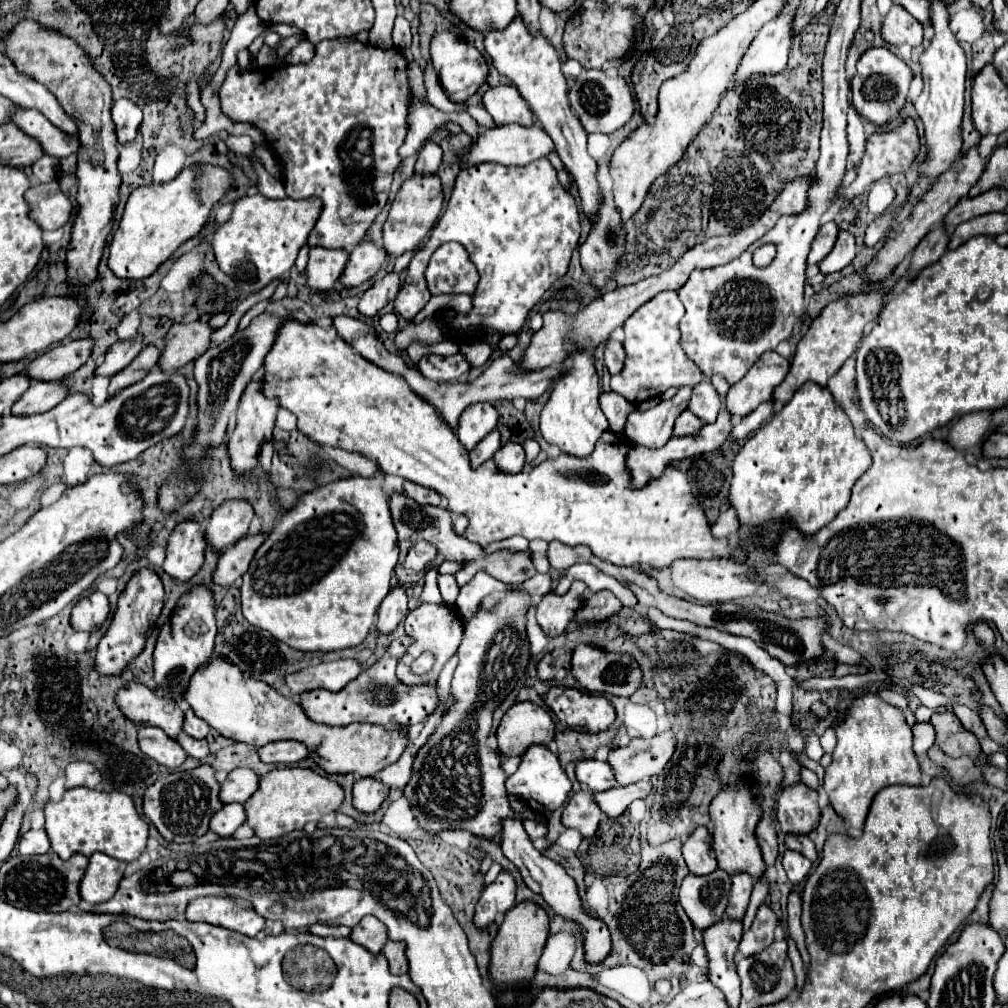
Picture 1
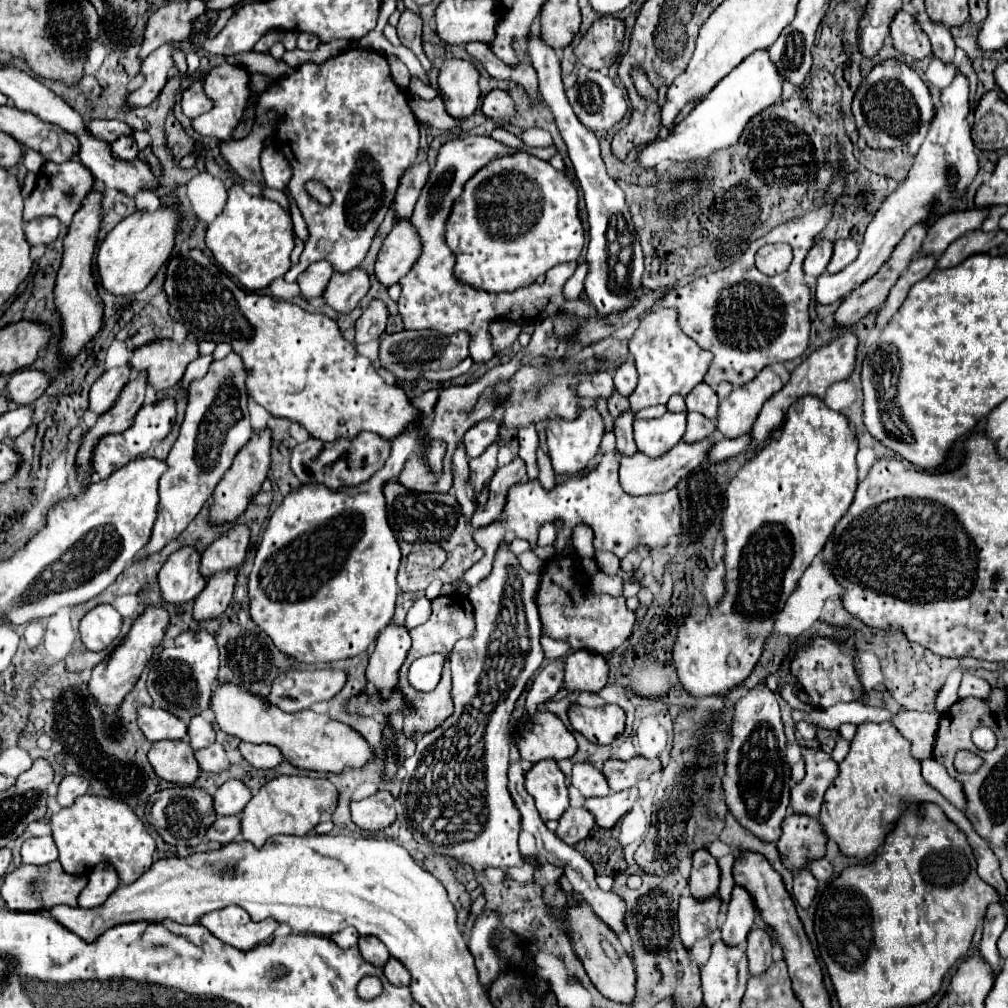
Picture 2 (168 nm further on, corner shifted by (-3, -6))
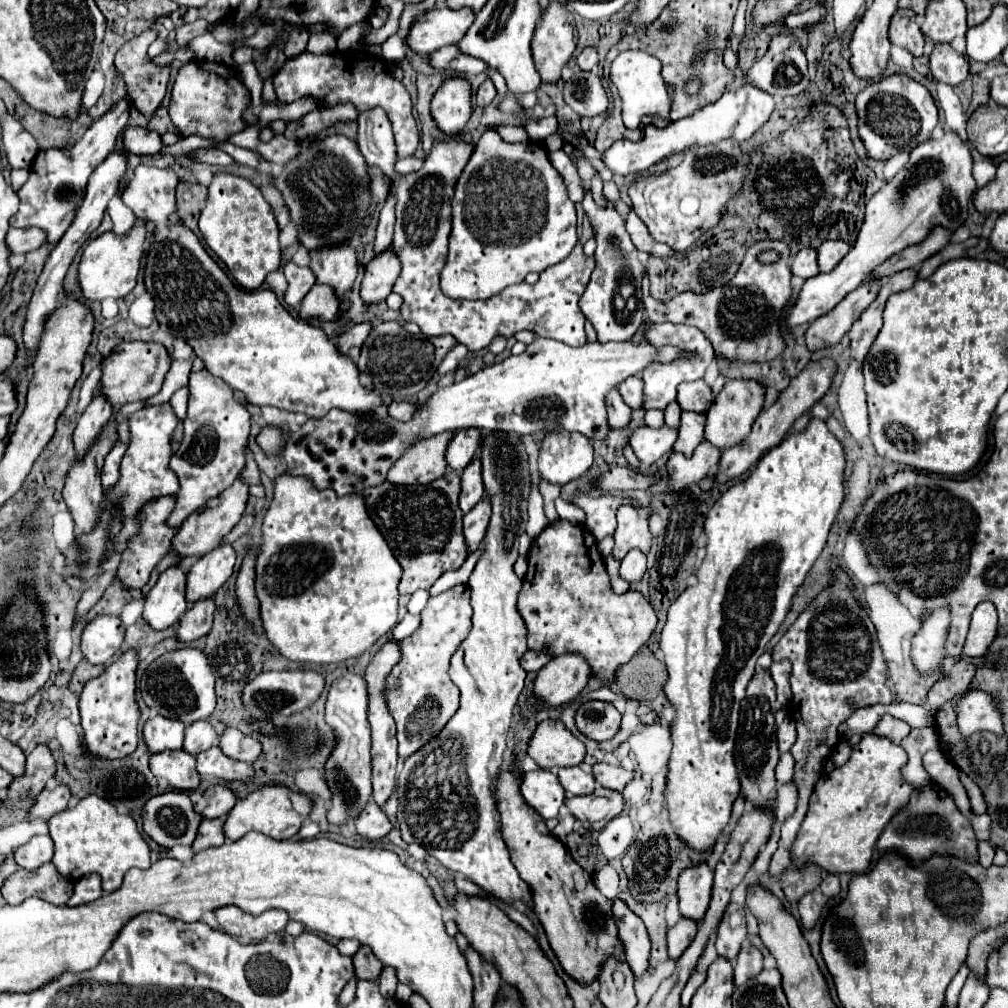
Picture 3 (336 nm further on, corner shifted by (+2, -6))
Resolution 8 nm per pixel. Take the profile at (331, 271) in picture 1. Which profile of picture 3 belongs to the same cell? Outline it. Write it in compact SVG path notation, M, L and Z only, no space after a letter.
M288 262L284 266L284 274L286 274L286 280L288 280L288 290L284 294L284 300L290 308L298 310L302 298L310 292L310 288L316 284L316 278L314 278L314 272L310 268L302 268L302 266L296 266L294 262Z

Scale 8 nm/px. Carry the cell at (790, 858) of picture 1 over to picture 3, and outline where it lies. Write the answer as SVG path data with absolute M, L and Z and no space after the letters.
M814 890L814 894L806 894L806 898L802 898L802 902L798 902L800 922L806 930L812 930L816 926L826 904L828 904L828 898L820 890Z

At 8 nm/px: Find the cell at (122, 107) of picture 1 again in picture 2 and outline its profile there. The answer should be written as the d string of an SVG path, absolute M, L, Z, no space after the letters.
M121 136L119 140L115 140L111 144L111 148L115 150L115 154L119 154L119 158L123 160L135 160L137 158L137 142L131 136Z

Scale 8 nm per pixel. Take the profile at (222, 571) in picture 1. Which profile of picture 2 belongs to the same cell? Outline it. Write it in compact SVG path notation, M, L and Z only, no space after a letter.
M221 570L209 576L203 592L195 598L195 610L193 616L197 620L205 620L205 618L219 618L227 604L231 602L231 594L235 588L235 578L237 578L239 570Z

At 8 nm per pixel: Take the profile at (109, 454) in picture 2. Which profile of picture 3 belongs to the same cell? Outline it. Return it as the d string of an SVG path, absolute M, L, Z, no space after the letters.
M116 442L112 446L112 450L106 454L106 460L104 460L104 468L102 468L102 486L104 486L104 492L114 488L120 480L120 460L126 452L126 444L122 442Z

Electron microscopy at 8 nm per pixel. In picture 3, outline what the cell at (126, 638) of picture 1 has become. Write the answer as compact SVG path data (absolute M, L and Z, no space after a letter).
M134 652L122 654L112 666L98 678L86 682L80 696L80 716L86 750L98 758L114 760L134 752L138 742L138 720L140 708L136 704L136 666L138 658Z

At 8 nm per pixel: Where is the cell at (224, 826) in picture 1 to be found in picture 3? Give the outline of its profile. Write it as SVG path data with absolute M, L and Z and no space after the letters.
M202 820L198 826L198 834L196 840L192 844L192 852L200 852L212 846L222 846L226 842L224 830L222 830L222 820Z

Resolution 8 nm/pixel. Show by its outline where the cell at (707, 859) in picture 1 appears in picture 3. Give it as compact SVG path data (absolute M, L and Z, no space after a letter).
M698 864L684 870L678 878L680 916L700 922L708 910L712 894L712 870L706 864Z

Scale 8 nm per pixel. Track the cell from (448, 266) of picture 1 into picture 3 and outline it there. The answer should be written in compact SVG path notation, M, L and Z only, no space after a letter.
M372 108L358 116L358 146L368 162L376 166L390 180L390 194L396 198L396 226L392 250L402 262L402 272L394 284L394 292L404 298L400 308L406 322L420 326L426 336L452 334L468 350L486 348L496 336L512 338L520 330L532 330L536 336L554 338L568 346L582 346L586 342L584 314L578 306L590 274L594 270L594 256L586 256L582 242L562 262L546 268L536 284L520 282L508 286L488 300L452 300L440 290L440 272L448 256L450 236L450 204L456 180L460 178L466 162L470 160L472 146L466 142L438 142L428 154L418 172L398 174L394 162L398 158L392 124L382 108Z

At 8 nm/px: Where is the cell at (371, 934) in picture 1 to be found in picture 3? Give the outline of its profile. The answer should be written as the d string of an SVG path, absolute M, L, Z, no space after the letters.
M362 946L352 960L354 960L354 972L358 980L372 980L372 982L378 980L382 972L382 962L378 962L378 958L374 958L374 954L366 950L366 946Z

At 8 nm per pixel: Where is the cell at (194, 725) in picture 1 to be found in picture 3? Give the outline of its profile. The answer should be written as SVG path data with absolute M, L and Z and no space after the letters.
M200 720L200 722L194 722L186 728L186 738L184 738L184 750L192 756L212 748L214 744L218 742L218 734L214 732L214 728L206 722L206 720Z

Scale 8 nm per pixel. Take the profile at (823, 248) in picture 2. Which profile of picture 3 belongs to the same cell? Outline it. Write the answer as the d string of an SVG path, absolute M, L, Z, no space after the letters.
M804 248L796 254L792 266L790 266L792 274L794 276L800 276L800 278L812 278L816 276L820 270L818 270L818 260L816 260L816 250L814 248Z

